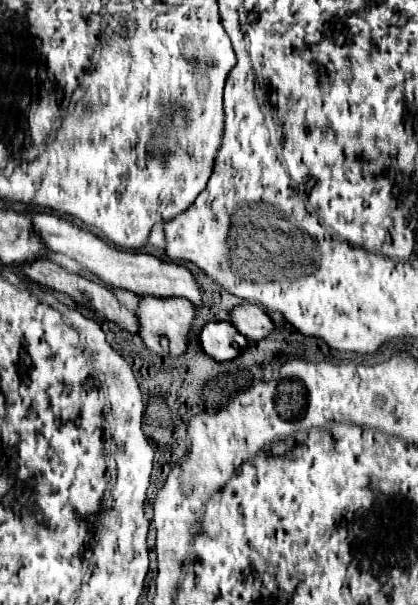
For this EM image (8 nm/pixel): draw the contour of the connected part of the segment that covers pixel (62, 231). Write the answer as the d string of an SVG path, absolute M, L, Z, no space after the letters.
M35 213L33 223L35 223L37 235L47 243L46 257L69 272L82 274L82 271L89 271L91 275L99 277L105 285L111 285L111 287L121 287L121 289L129 289L135 293L147 293L147 295L157 295L157 297L177 295L177 297L187 297L195 305L201 305L201 291L199 291L195 277L177 263L161 261L145 253L119 251L107 245L105 241L101 241L91 231L81 229L55 215Z

